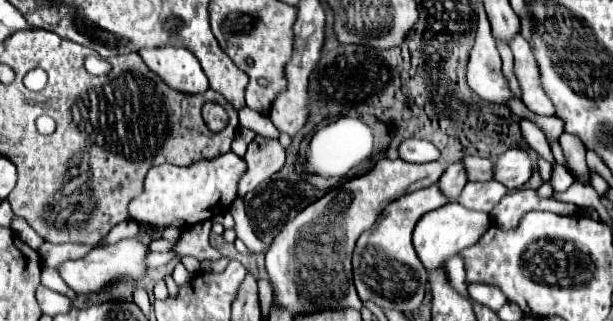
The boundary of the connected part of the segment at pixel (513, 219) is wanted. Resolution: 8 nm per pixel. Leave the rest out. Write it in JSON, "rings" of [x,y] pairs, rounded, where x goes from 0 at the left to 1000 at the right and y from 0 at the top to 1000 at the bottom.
{"rings":[[[843,589],[817,620],[814,645],[801,657],[801,682],[814,707],[827,713],[827,707],[840,707],[840,695],[847,695],[847,682],[860,657],[899,657],[909,670],[935,670],[941,664],[941,639],[912,626],[905,614],[886,620],[876,607],[873,589]]]}

